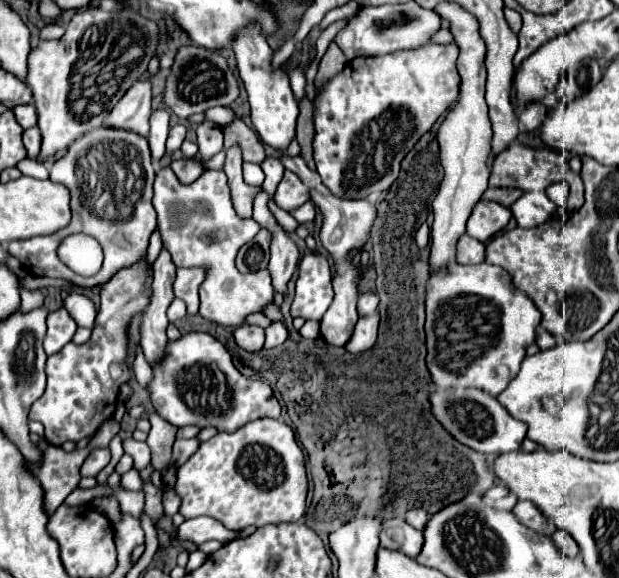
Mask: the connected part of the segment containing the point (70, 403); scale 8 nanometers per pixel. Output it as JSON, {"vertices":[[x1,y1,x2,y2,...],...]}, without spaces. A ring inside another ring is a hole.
{"vertices":[[145,259,115,273,111,281,101,287,101,307,91,339,85,345,67,343,59,353,47,359,47,387,45,393,33,403,29,419,43,423,45,439,51,445,63,445,67,439,81,441,83,437,91,437,115,411,119,387,131,377,129,365,125,363,127,325,133,315,143,313,147,307,151,295,149,287,151,273,145,269]]}

